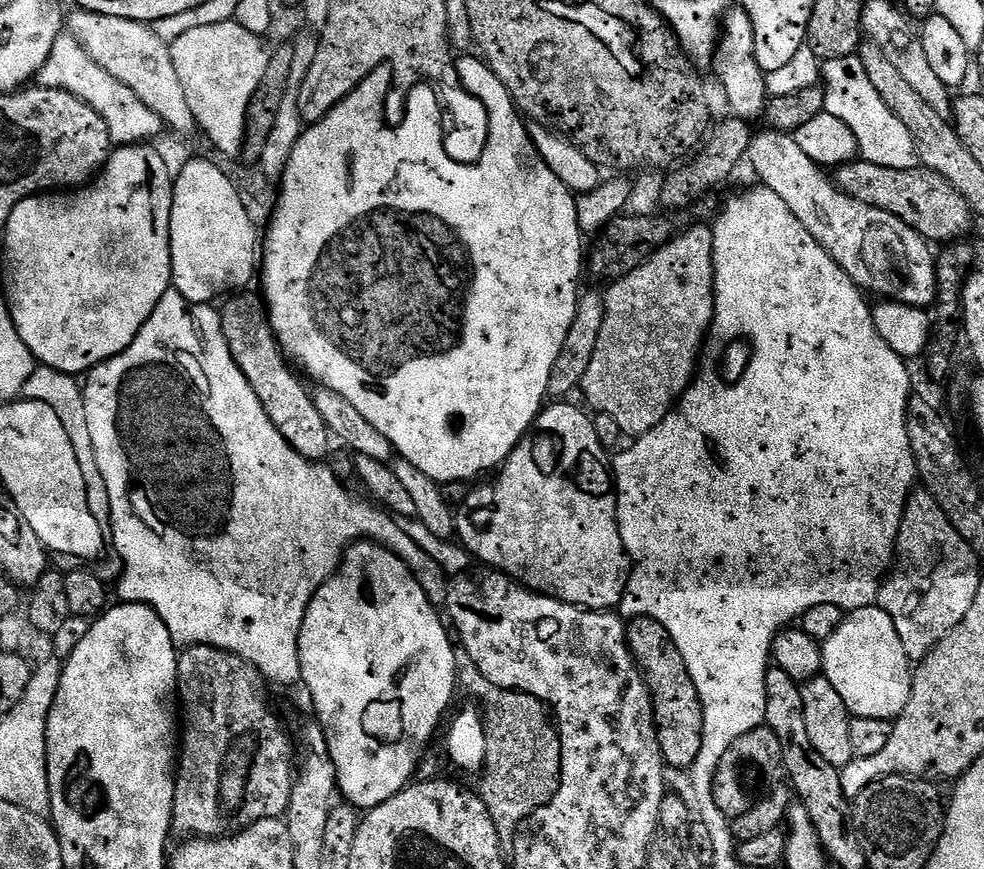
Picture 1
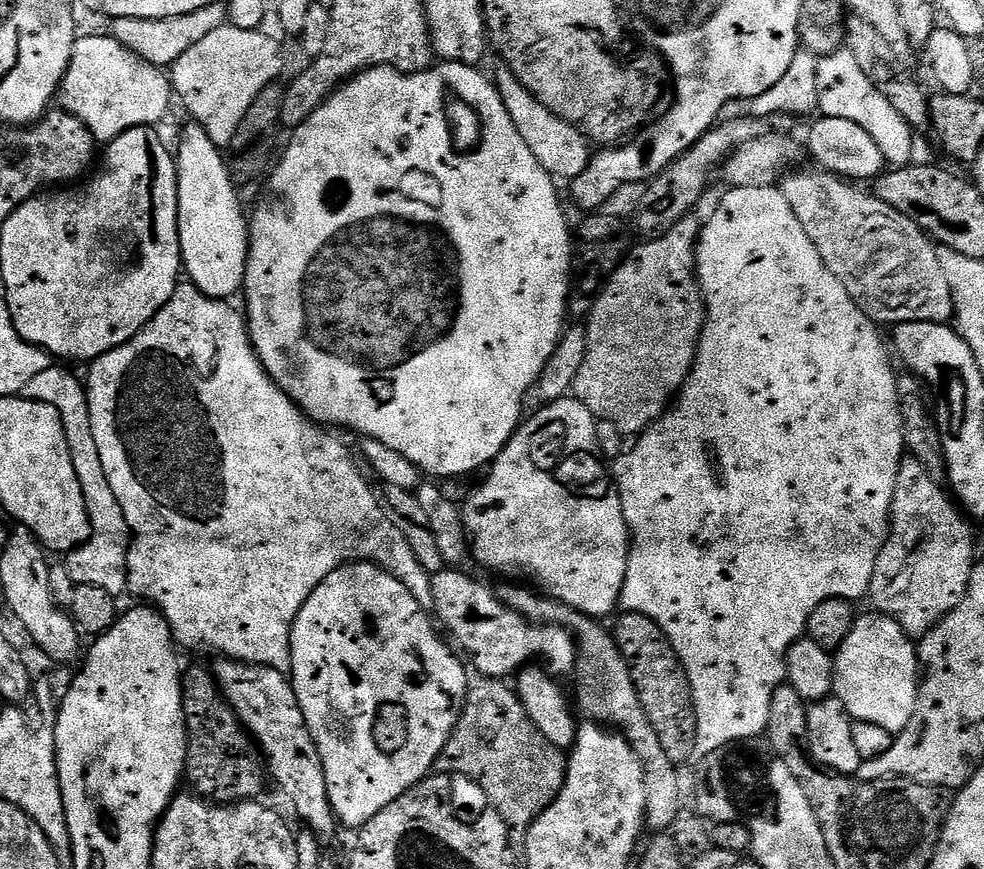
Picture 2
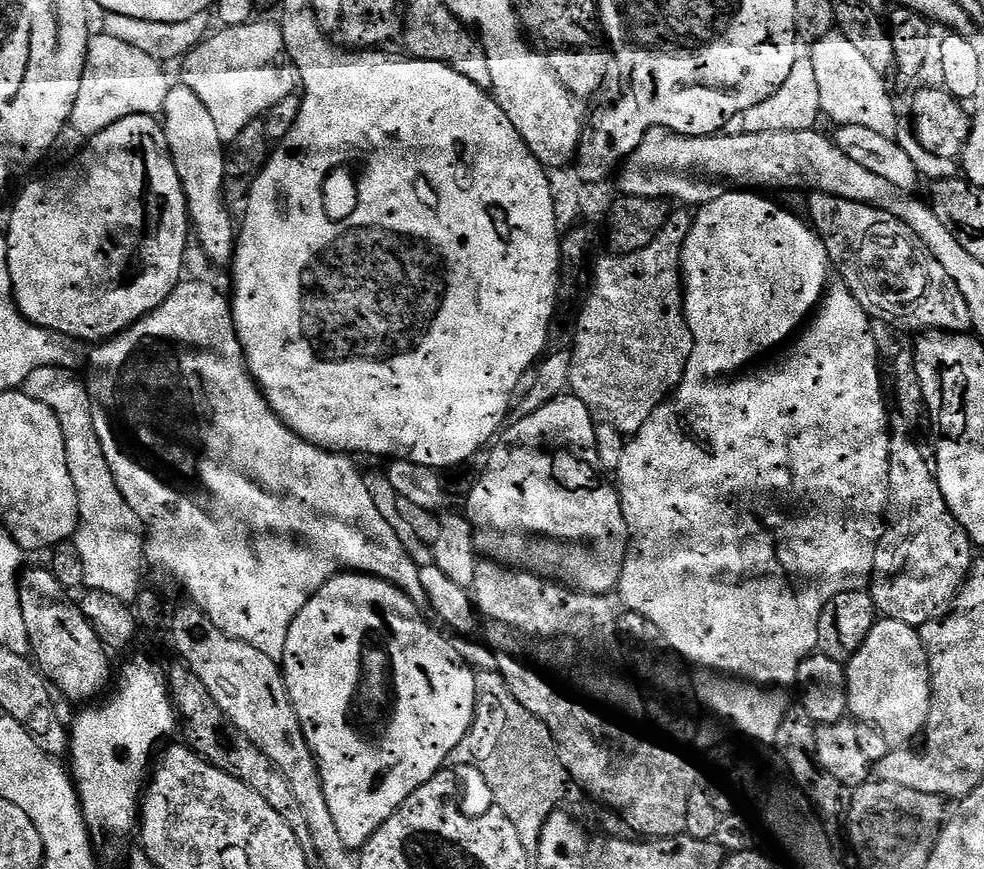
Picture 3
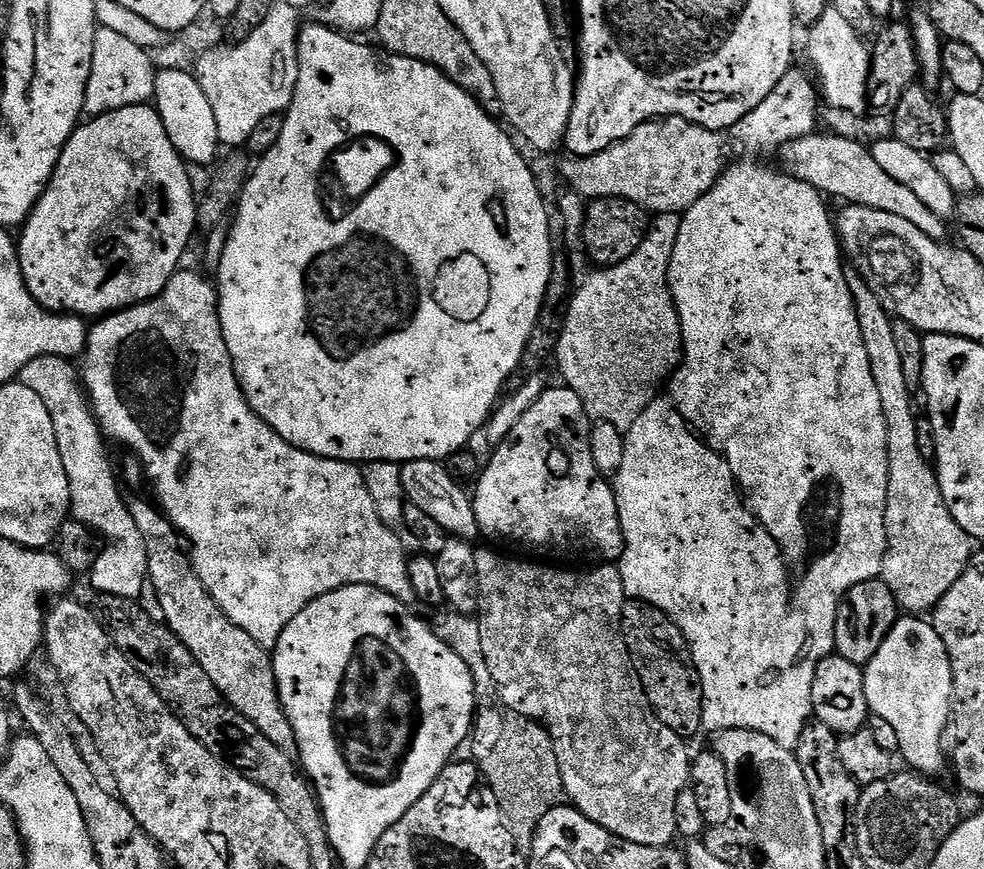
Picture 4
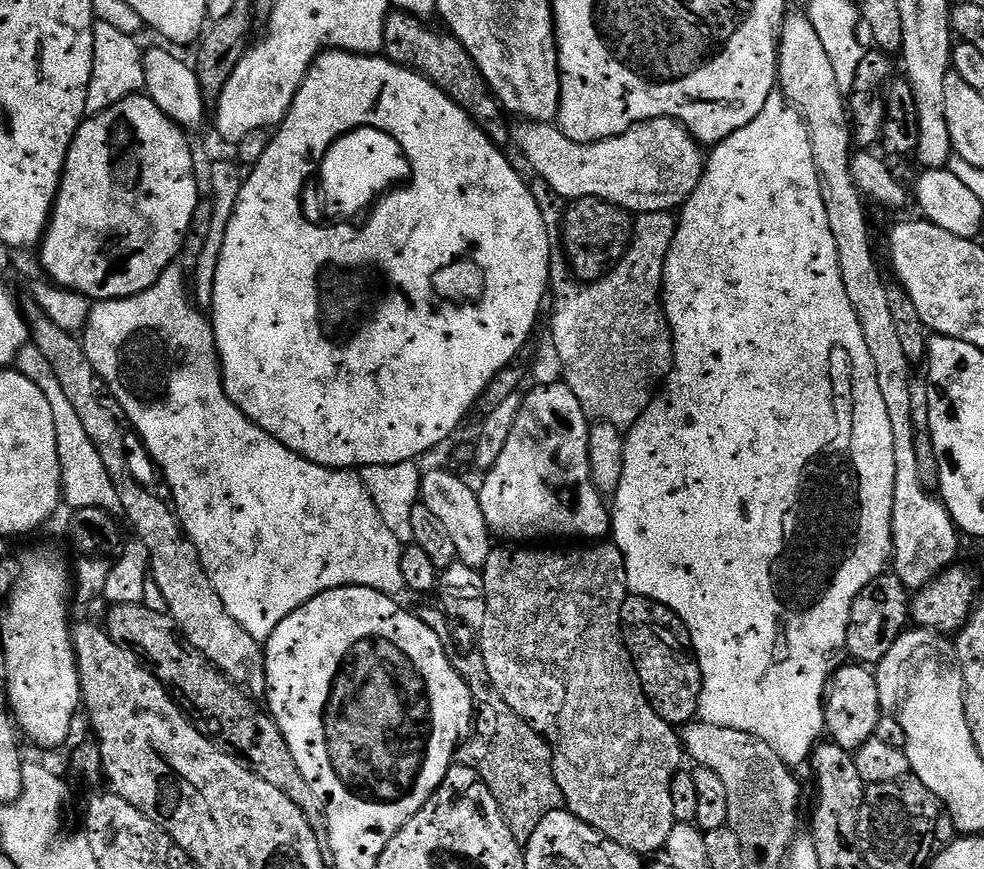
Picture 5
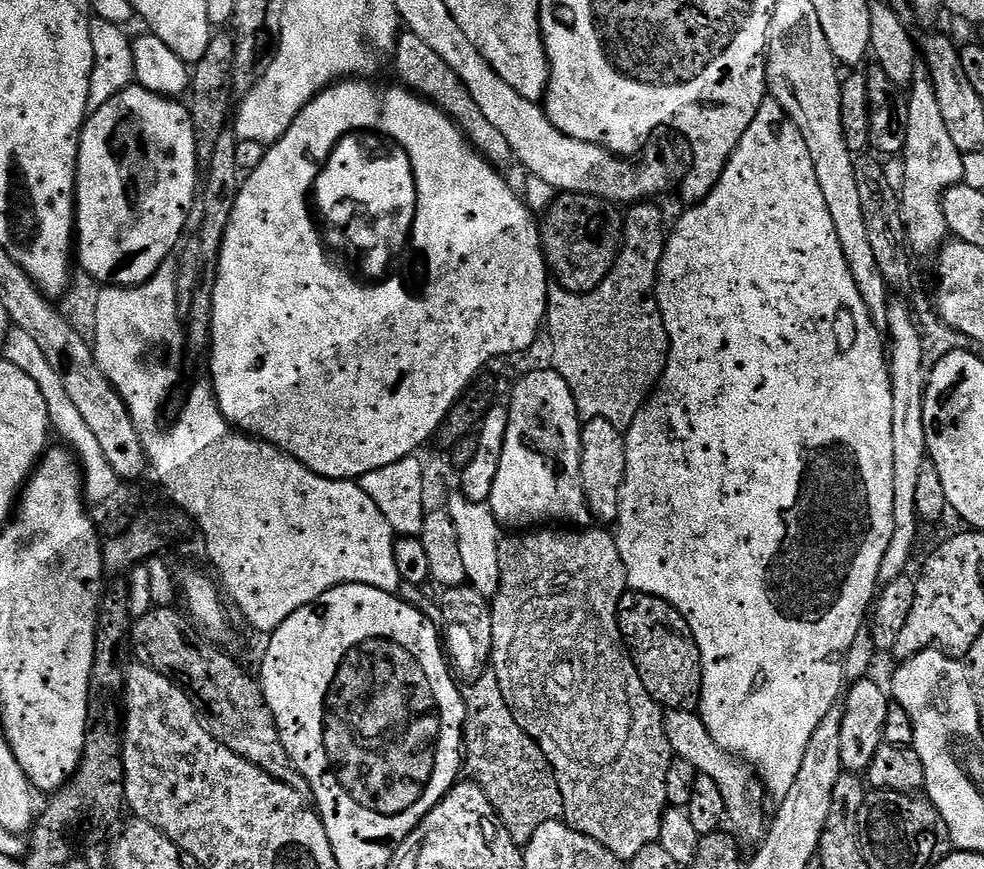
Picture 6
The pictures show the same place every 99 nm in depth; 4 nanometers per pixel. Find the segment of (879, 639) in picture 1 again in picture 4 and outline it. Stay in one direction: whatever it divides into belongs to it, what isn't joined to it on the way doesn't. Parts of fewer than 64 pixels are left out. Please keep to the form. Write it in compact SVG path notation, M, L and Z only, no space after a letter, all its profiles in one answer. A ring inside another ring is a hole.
M900 618L886 634L886 642L878 646L878 654L864 668L864 689L868 711L872 716L890 722L890 727L898 734L899 755L909 769L920 774L940 772L946 768L946 744L944 748L944 727L950 724L950 713L954 703L952 694L952 663L946 654L942 638L934 626L924 618Z

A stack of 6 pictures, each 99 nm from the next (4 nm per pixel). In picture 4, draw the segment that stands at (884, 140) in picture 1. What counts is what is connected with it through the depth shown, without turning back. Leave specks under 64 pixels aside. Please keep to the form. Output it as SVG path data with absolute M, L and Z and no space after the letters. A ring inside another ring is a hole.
M827 8L818 18L816 25L807 33L808 56L816 67L815 79L818 81L822 100L840 112L864 112L868 106L868 71L872 54L869 45L864 45L865 37L838 14L838 10Z

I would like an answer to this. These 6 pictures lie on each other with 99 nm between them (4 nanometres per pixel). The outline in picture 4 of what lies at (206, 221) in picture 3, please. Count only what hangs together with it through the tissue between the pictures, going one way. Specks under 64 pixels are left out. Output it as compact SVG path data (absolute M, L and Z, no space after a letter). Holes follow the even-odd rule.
M157 71L154 107L162 118L162 126L166 126L166 134L170 134L170 142L174 142L178 154L185 162L192 166L208 163L211 165L217 159L216 151L221 151L222 145L218 138L218 125L214 122L214 110L210 106L210 98L206 98L202 90L200 81L191 71Z

